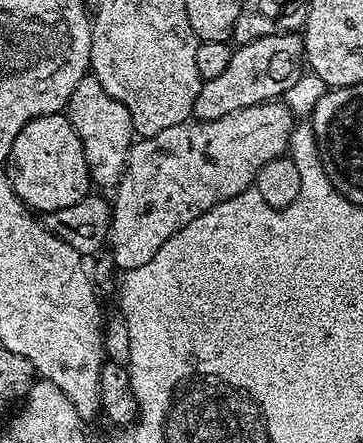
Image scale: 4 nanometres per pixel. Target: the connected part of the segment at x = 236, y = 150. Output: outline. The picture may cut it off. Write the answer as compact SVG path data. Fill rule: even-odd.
M272 101L266 103L255 104L249 108L243 108L240 111L229 113L219 120L188 121L181 125L173 125L173 129L165 129L156 135L149 135L140 138L138 142L132 146L129 157L127 158L127 168L123 170L123 176L119 179L118 187L114 188L113 210L111 212L111 234L109 236L109 254L112 261L115 262L116 268L120 272L126 273L137 269L141 265L145 265L145 261L149 261L149 257L153 257L153 253L157 253L157 249L161 249L161 245L165 245L165 241L169 237L175 236L181 228L189 225L189 221L193 221L197 217L201 217L201 213L205 213L209 209L216 207L221 201L229 201L229 197L237 197L241 192L248 190L254 184L257 173L265 165L269 165L269 161L280 158L284 154L283 151L287 147L287 142L291 139L291 111L283 104L283 101Z

